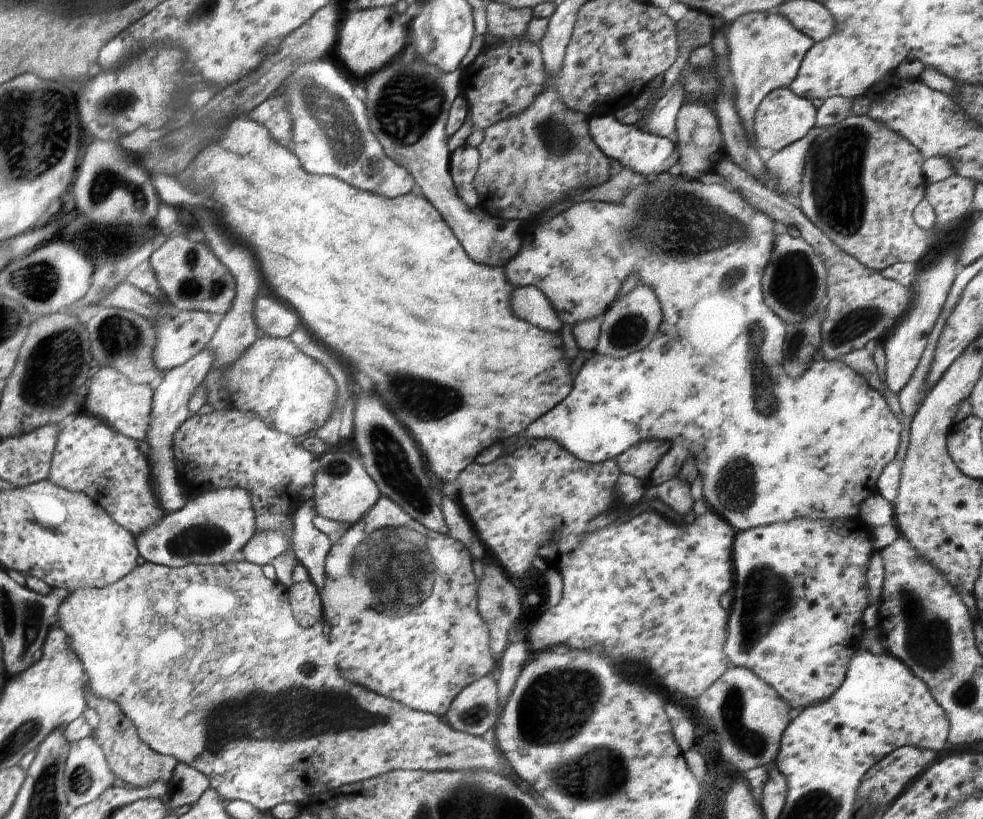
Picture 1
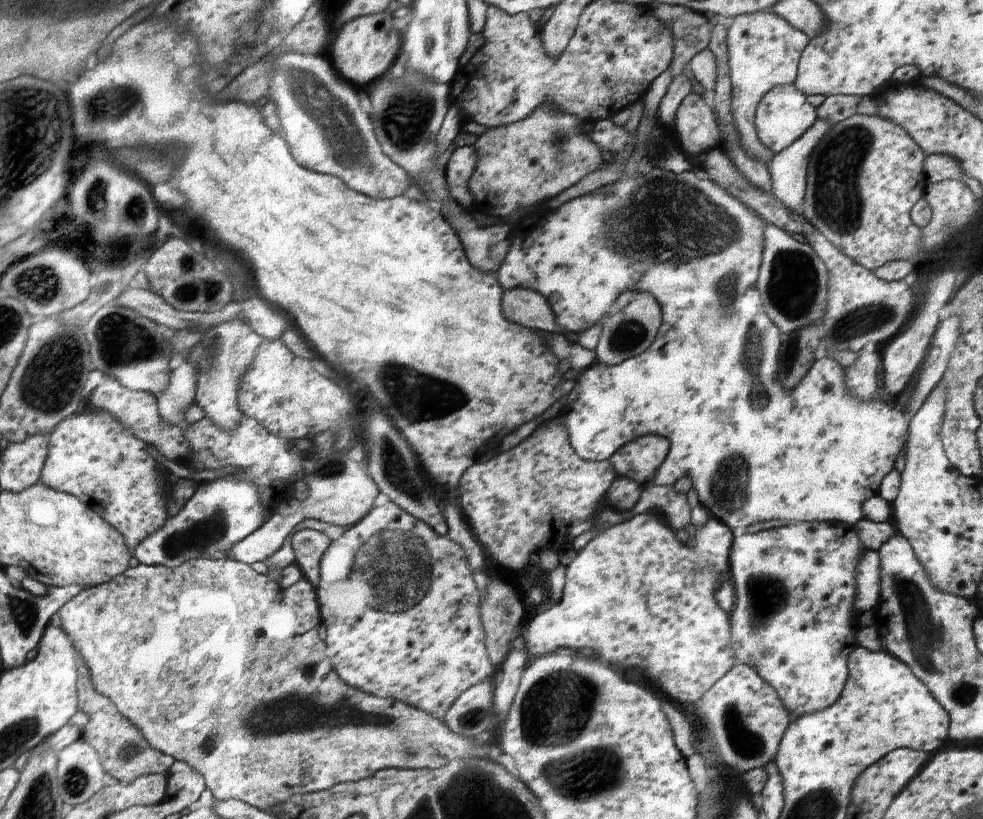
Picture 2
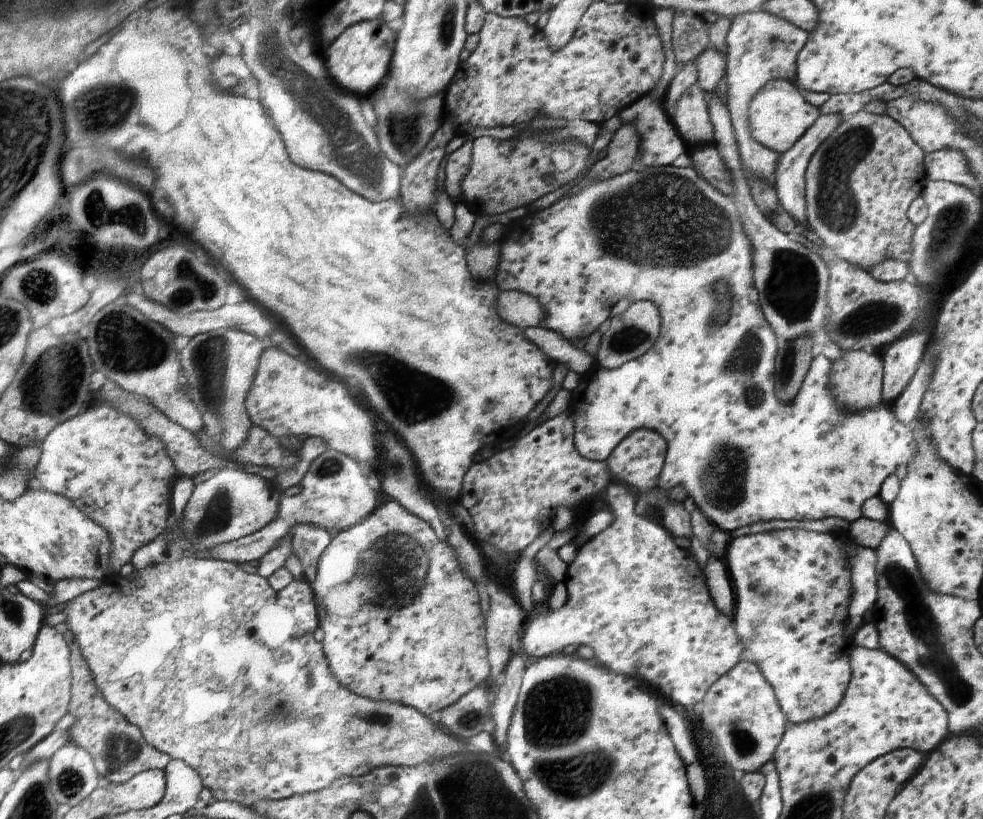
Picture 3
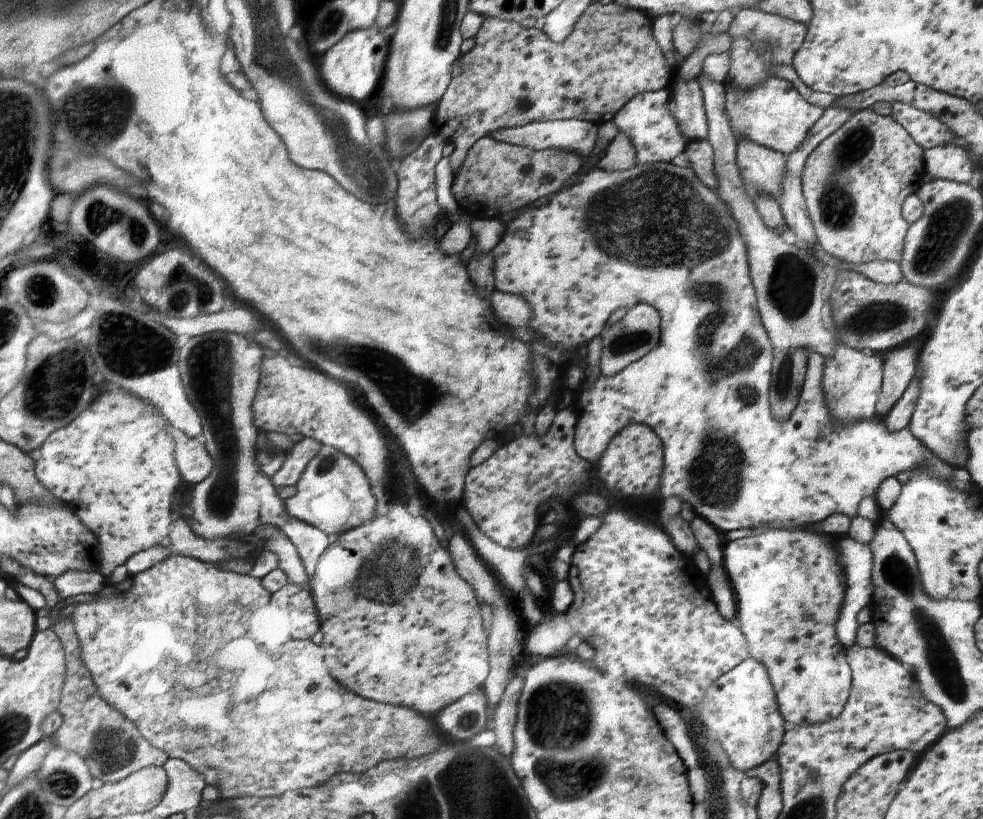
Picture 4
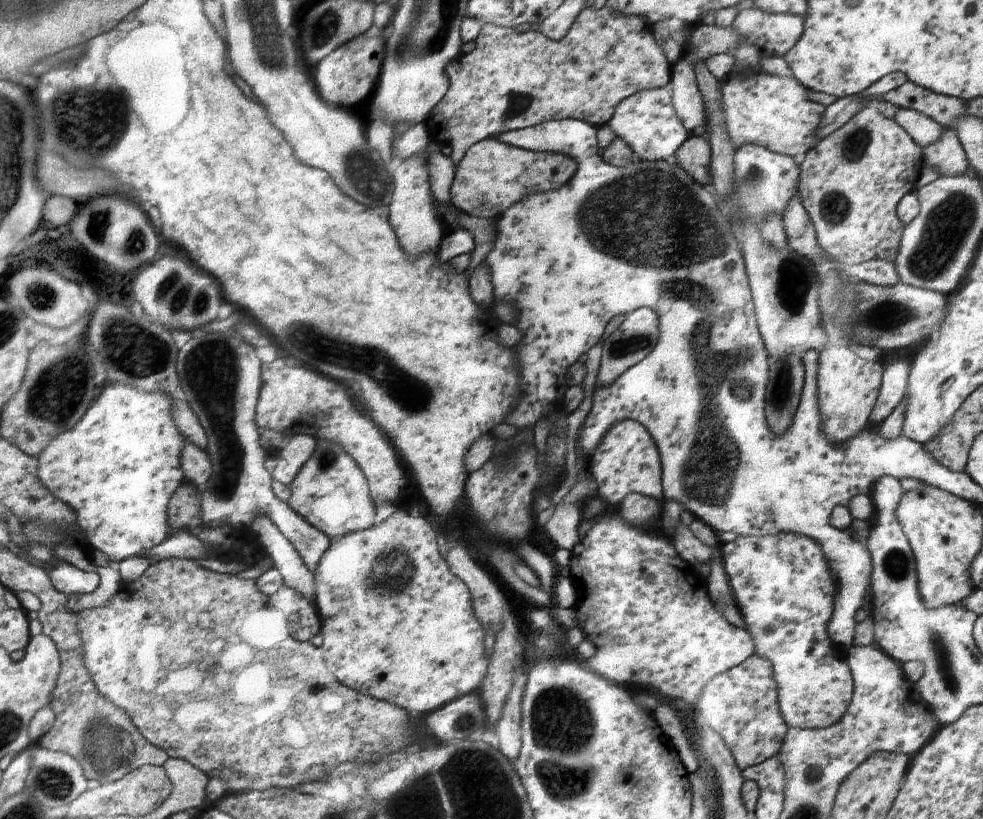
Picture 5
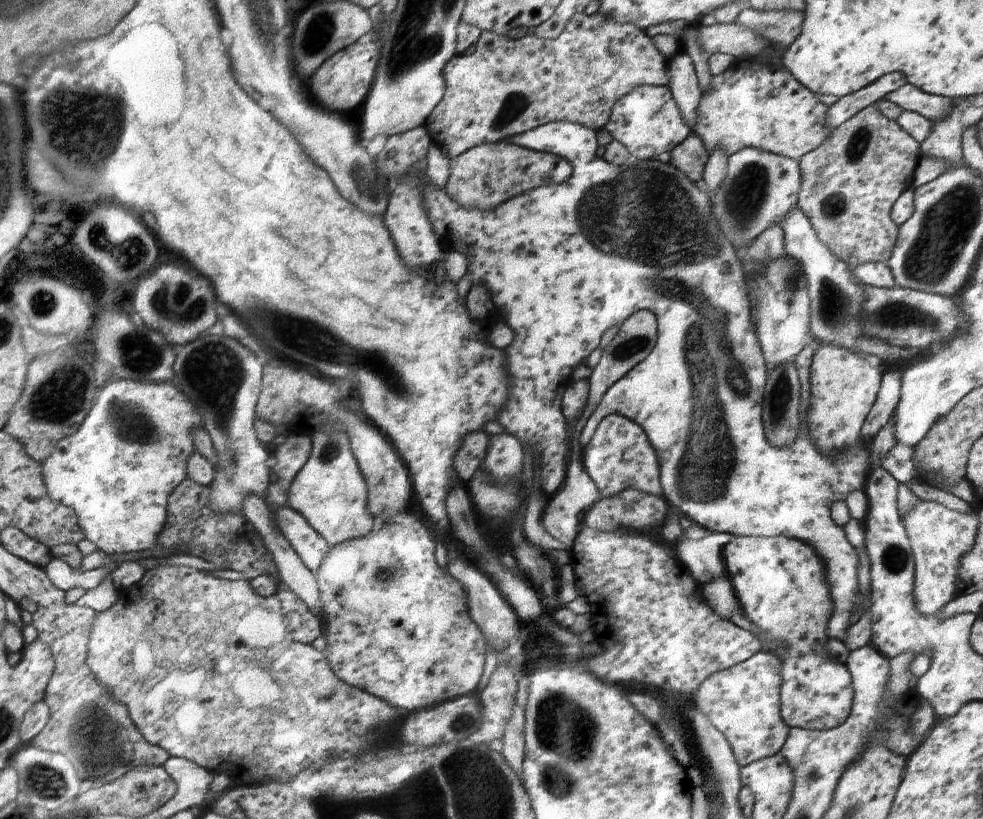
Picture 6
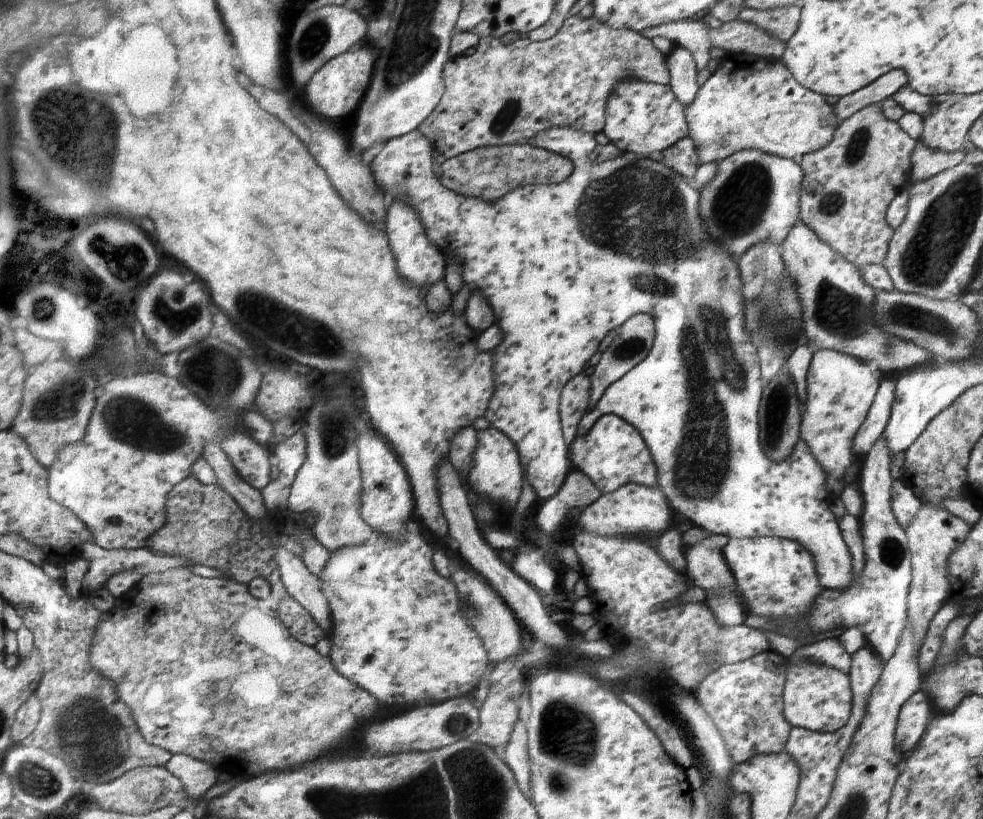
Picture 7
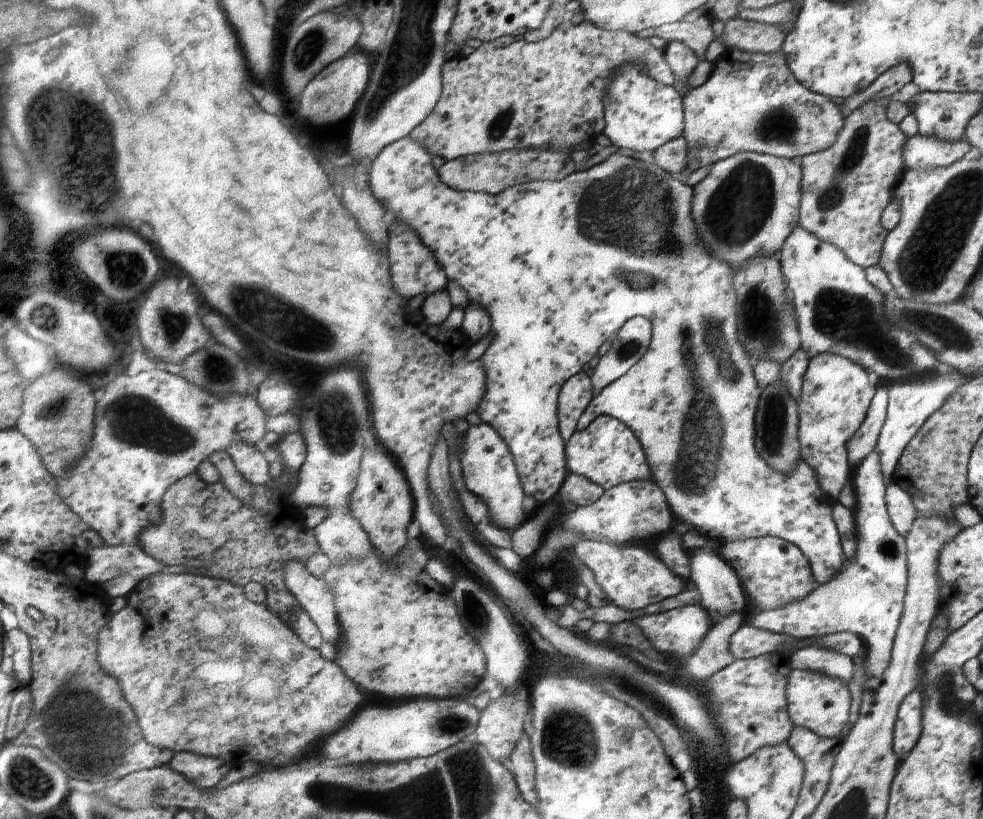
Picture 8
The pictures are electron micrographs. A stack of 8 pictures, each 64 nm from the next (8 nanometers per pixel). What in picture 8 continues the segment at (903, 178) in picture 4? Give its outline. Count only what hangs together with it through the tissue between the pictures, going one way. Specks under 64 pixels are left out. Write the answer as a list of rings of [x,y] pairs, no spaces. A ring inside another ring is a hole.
[[[872,98],[870,102],[862,104],[860,108],[847,115],[845,127],[842,128],[837,136],[837,142],[832,147],[799,160],[804,170],[800,226],[814,233],[814,236],[822,241],[837,245],[854,264],[863,269],[880,263],[881,250],[889,234],[882,228],[880,218],[884,208],[892,200],[897,177],[905,168],[904,146],[908,137],[902,132],[899,124],[889,120],[887,114],[889,104],[888,98],[880,98],[880,100]]]

